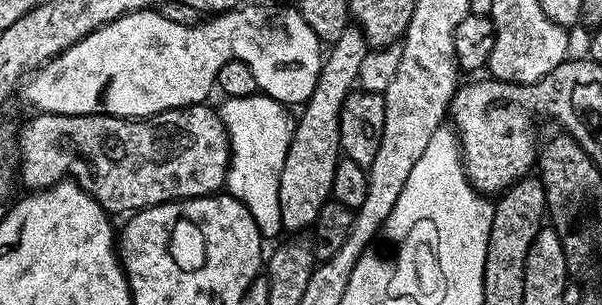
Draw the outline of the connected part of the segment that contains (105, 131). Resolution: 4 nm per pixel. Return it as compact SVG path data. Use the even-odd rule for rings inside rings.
M198 104L196 106L184 106L174 110L164 110L150 118L116 118L110 114L43 114L40 112L32 115L34 118L19 130L19 145L21 148L21 164L19 167L19 182L22 187L30 191L46 190L48 186L54 186L56 182L72 180L82 186L100 206L110 215L128 216L136 211L145 210L148 206L158 206L164 202L175 202L182 198L203 198L212 196L224 187L225 177L229 171L229 137L225 126L221 122L221 115L216 109L213 110L209 104Z

